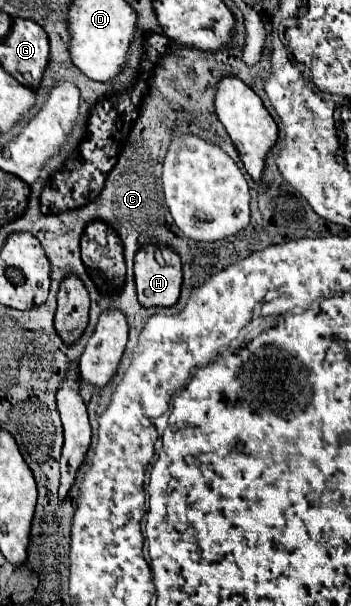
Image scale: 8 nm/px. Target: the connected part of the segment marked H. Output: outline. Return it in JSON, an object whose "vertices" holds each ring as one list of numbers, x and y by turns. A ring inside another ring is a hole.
{"vertices":[[142,247,134,257,134,275,142,307,172,307,178,303,182,265,180,257,170,247],[156,251,160,253,162,263,158,263]]}

